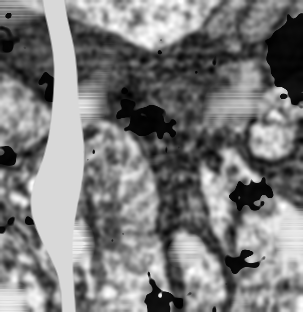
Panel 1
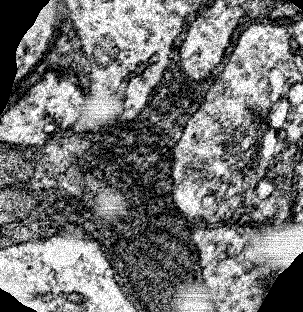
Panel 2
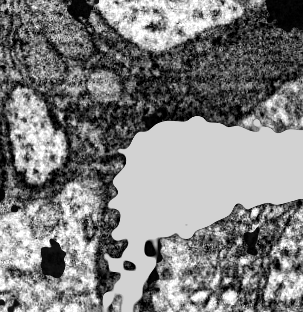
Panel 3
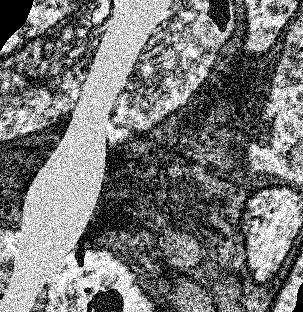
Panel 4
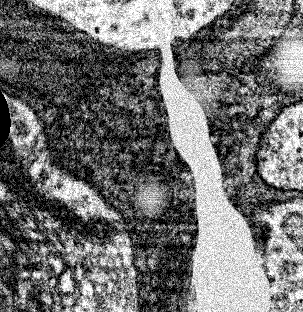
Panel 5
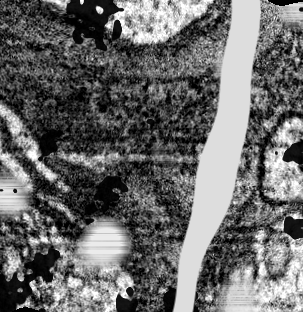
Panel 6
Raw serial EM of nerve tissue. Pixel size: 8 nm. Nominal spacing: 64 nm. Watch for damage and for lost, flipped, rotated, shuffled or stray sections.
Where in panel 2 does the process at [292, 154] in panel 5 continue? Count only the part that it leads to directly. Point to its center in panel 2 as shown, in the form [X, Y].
[56, 96]

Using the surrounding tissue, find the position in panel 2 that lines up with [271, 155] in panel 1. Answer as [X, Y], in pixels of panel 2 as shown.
[68, 93]

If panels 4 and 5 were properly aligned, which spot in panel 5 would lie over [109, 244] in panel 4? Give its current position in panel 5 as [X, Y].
[125, 61]

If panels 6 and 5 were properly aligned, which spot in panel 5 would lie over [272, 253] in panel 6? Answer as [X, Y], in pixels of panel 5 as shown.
[299, 245]

